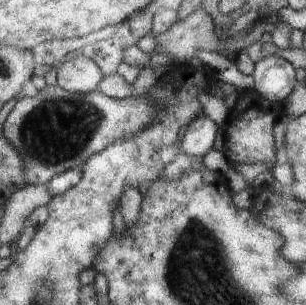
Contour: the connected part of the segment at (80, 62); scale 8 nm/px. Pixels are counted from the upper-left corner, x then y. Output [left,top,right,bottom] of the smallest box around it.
[56,54,103,94]

